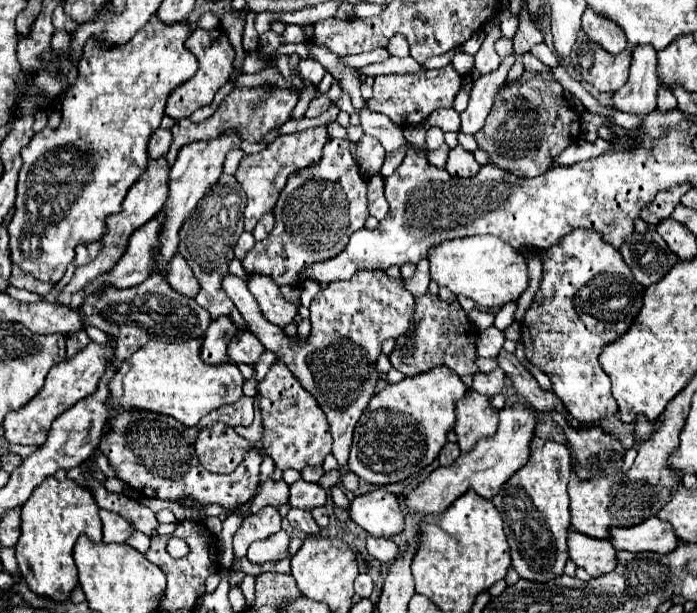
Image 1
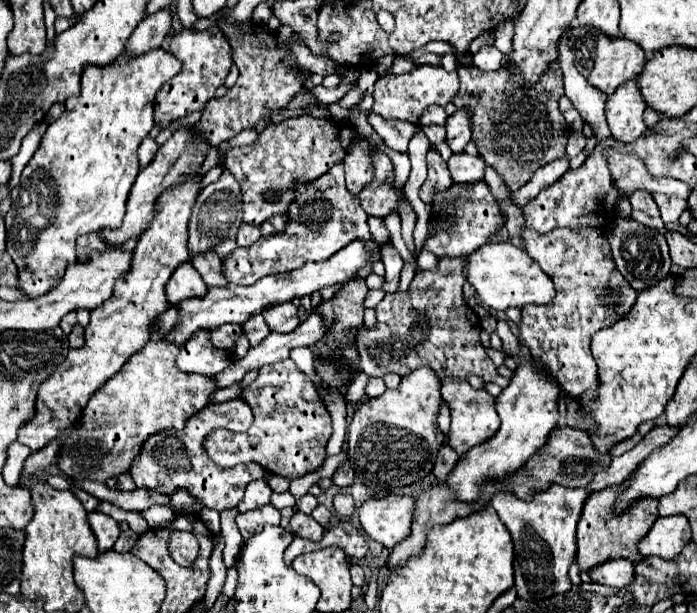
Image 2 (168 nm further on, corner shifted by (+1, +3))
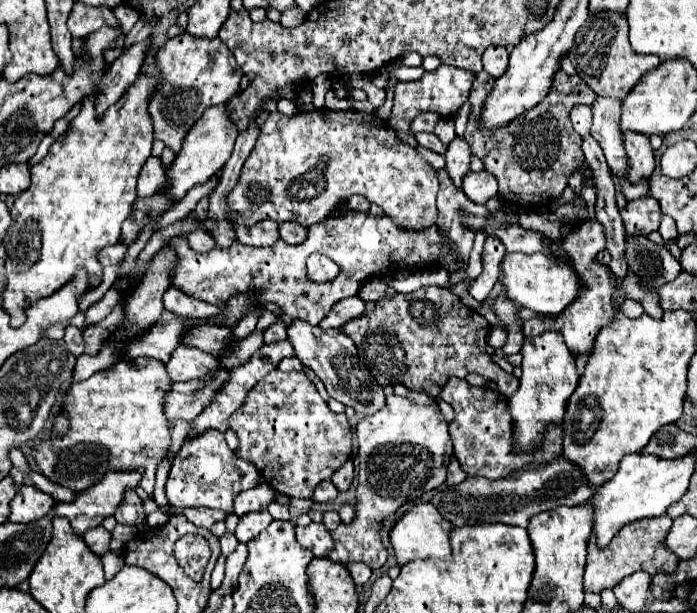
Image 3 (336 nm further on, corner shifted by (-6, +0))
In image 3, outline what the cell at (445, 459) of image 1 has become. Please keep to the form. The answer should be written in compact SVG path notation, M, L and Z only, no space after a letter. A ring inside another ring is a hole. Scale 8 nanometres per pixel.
M452 459L450 465L448 465L448 479L446 479L446 483L448 483L448 485L458 485L458 483L462 483L464 479L466 479L466 473L462 471L460 463L458 463L456 459Z

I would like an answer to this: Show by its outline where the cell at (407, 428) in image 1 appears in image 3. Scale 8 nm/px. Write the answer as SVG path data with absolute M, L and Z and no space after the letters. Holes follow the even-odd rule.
M410 391L408 397L388 395L386 407L372 417L364 417L358 427L358 487L356 487L356 517L348 524L334 529L334 551L330 561L350 563L362 561L370 569L380 569L388 551L380 539L380 525L394 515L406 501L418 499L426 491L436 489L446 481L446 467L452 459L452 439L448 435L448 421L442 417L438 403L426 393Z

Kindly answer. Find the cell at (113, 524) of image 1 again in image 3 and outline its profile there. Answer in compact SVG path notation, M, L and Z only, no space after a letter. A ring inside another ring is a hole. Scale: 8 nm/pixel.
M102 525L100 527L94 527L92 531L86 531L84 533L84 543L90 547L90 551L94 551L96 555L104 555L108 551L108 545L110 545L110 537L112 533L106 531Z

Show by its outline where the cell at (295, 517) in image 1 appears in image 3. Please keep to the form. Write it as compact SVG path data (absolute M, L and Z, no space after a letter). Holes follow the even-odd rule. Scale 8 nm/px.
M310 523L308 527L296 527L296 539L302 547L310 549L314 557L326 557L332 551L334 541L330 531L322 523Z

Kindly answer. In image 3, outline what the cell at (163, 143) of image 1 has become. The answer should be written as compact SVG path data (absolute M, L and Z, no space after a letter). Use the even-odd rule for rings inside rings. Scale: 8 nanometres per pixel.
M150 157L142 171L140 171L140 179L138 179L138 197L152 197L156 195L156 191L160 191L160 187L164 185L164 179L166 179L166 173L160 165L160 159L158 157Z

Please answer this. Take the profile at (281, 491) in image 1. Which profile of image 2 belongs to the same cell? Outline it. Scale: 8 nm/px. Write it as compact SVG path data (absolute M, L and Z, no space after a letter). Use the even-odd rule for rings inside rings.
M263 478L261 480L253 480L253 484L247 484L245 496L243 496L241 504L237 506L237 510L239 512L247 512L247 510L253 510L253 508L265 506L265 504L269 504L271 494L273 494L273 490L269 488L269 484Z

